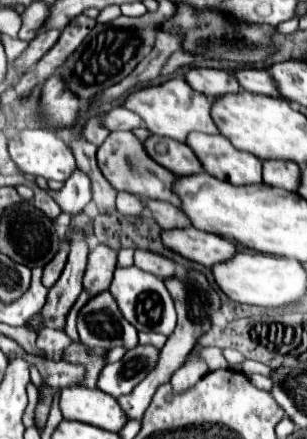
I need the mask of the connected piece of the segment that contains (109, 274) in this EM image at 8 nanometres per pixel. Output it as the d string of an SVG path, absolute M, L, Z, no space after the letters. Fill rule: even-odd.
M99 243L89 253L89 261L87 261L85 277L83 277L83 291L81 291L79 299L75 301L73 309L69 311L67 325L63 329L73 341L79 341L77 329L75 329L75 315L77 315L77 311L87 303L87 299L91 299L93 295L97 295L97 293L101 293L103 289L109 287L109 283L113 279L115 267L117 267L117 251L115 249L109 249L107 245Z

